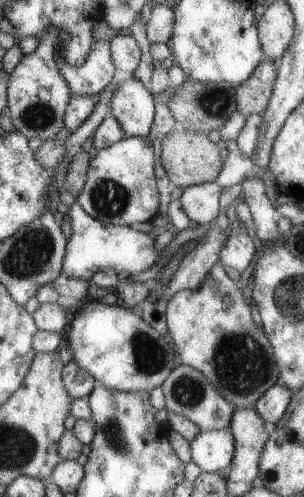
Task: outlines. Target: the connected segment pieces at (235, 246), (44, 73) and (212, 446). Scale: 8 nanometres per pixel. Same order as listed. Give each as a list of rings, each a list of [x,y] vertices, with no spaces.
[[[250,233],[228,235],[220,249],[219,262],[227,268],[242,273],[252,262],[252,256],[258,252]]]
[[[48,28],[41,45],[28,56],[24,56],[15,68],[10,82],[10,117],[18,131],[28,138],[41,138],[44,142],[55,139],[64,126],[71,106],[73,92],[57,60],[56,46],[60,42],[60,28]]]
[[[228,426],[222,430],[202,431],[190,443],[191,460],[202,471],[219,471],[231,466],[235,458],[235,437]]]

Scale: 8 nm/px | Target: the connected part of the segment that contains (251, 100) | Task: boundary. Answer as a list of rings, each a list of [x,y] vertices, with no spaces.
[[[265,58],[264,62],[255,68],[250,79],[235,87],[238,112],[250,116],[260,115],[267,110],[279,78],[278,70],[277,62]]]

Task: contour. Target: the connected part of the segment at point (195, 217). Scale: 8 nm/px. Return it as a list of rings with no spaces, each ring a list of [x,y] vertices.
[[[206,182],[185,187],[179,198],[189,220],[207,226],[220,212],[220,194],[222,187],[216,182]]]

